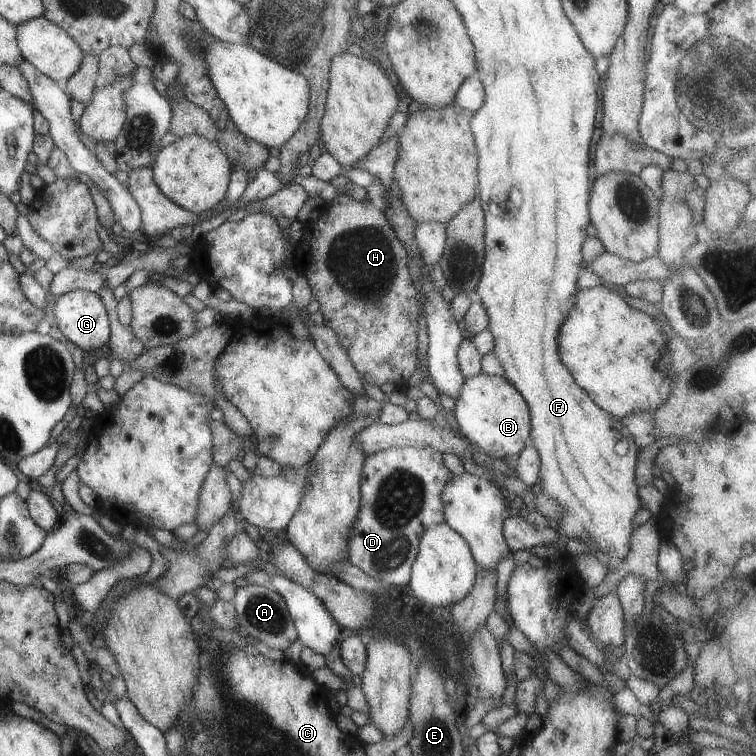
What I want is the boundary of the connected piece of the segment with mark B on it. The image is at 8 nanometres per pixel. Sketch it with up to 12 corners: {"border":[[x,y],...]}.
{"border":[[503,376],[465,378],[454,416],[492,458],[528,446],[528,406]]}

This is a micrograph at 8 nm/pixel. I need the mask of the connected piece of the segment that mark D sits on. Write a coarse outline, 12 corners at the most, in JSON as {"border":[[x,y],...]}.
{"border":[[434,448],[368,454],[348,563],[408,584],[446,520]]}

